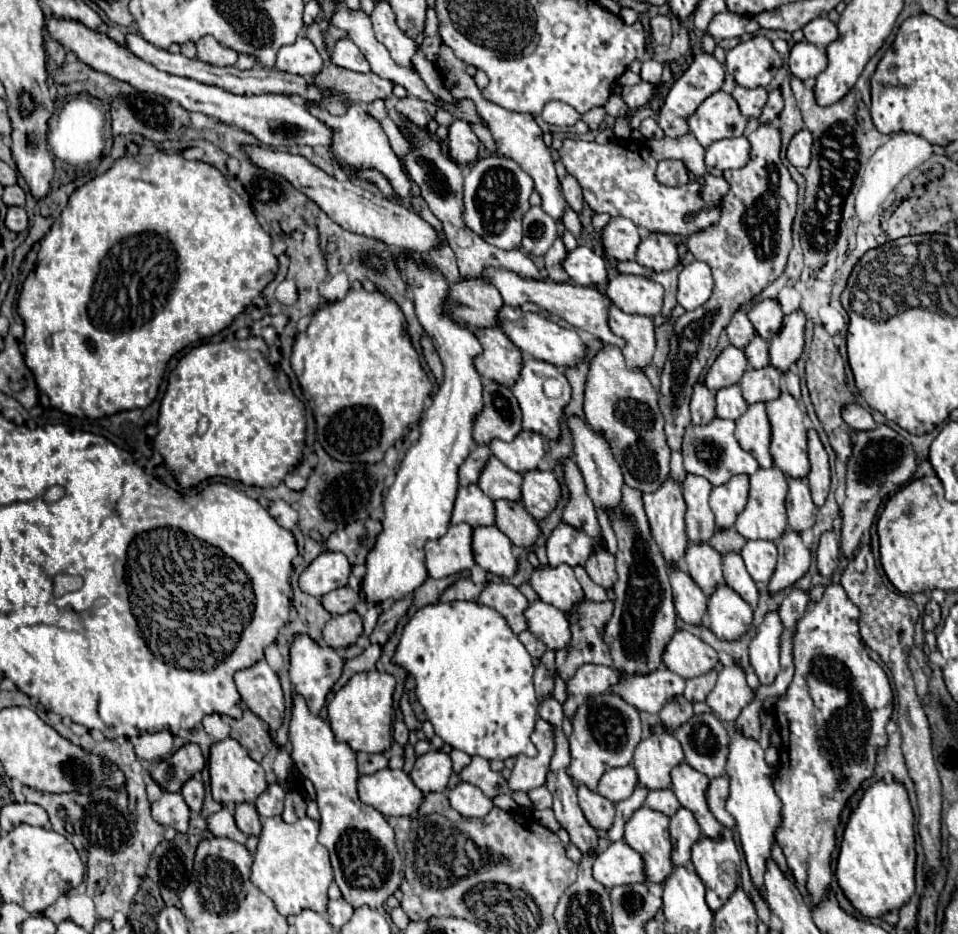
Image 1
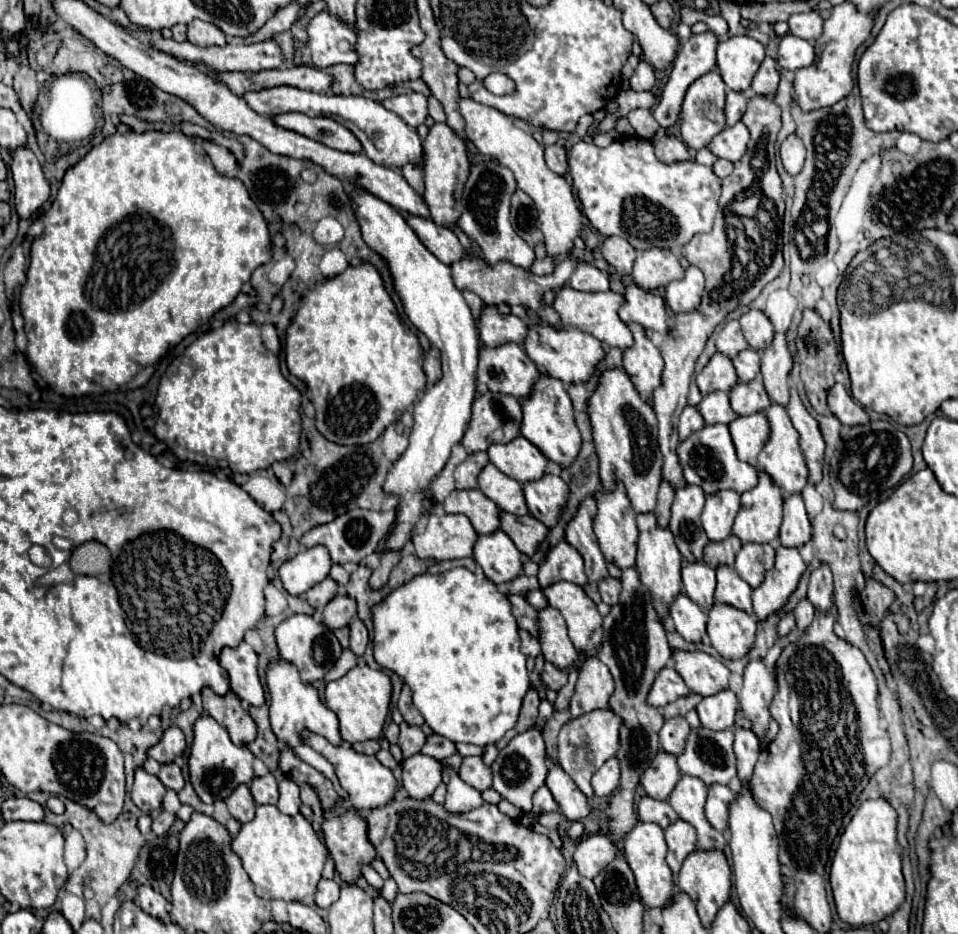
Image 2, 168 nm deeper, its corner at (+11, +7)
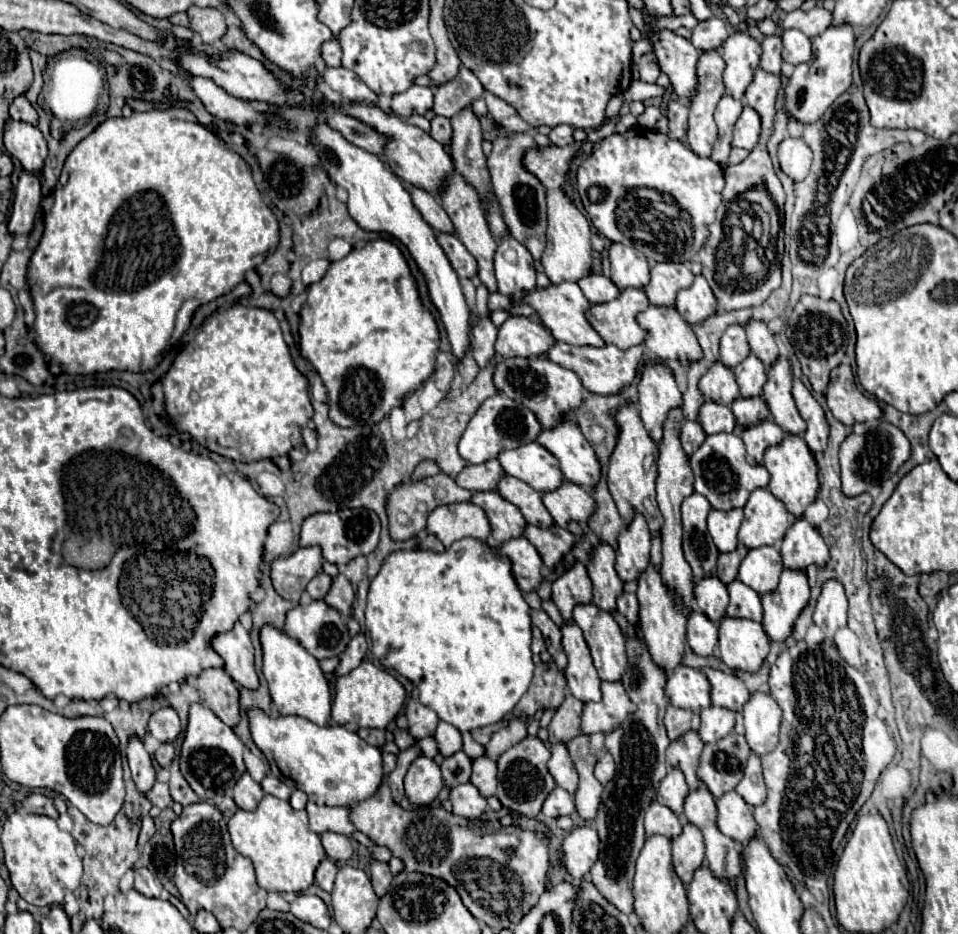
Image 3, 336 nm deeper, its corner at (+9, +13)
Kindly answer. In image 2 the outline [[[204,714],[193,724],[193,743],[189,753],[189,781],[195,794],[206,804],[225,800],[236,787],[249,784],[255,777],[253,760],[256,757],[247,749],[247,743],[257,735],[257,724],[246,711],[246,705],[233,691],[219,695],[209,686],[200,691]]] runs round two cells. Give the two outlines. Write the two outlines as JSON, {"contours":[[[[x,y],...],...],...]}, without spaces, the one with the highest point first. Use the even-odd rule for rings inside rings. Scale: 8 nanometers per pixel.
{"contours":[[[[206,686],[200,691],[200,694],[204,714],[215,719],[230,735],[233,743],[247,746],[247,743],[255,739],[257,724],[246,711],[245,703],[233,691],[219,695]]],[[[206,714],[199,716],[193,724],[193,735],[188,759],[189,781],[203,803],[214,804],[218,799],[225,800],[237,786],[253,780],[253,760],[256,757],[247,746],[233,743],[230,735],[215,719]]]]}

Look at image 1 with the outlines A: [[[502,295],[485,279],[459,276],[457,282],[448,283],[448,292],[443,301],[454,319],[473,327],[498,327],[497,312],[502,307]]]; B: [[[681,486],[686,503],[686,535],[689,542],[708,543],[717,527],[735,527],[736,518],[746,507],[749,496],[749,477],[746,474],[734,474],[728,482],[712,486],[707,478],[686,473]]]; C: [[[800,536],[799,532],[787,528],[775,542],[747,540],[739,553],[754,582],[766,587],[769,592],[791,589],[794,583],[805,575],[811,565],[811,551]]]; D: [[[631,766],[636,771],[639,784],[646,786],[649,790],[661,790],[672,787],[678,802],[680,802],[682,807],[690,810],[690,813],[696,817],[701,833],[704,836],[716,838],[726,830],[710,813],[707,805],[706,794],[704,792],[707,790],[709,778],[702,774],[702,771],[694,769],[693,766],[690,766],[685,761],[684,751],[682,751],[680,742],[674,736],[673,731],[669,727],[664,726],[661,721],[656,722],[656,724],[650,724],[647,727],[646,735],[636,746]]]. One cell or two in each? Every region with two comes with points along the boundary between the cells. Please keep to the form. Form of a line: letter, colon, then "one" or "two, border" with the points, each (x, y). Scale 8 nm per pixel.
A: one
B: two, border (713, 486), (709, 491), (708, 505), (714, 516), (714, 523), (717, 526)
C: two, border (775, 542), (776, 563), (766, 586)
D: two, border (684, 761), (680, 762), (670, 772), (671, 786)

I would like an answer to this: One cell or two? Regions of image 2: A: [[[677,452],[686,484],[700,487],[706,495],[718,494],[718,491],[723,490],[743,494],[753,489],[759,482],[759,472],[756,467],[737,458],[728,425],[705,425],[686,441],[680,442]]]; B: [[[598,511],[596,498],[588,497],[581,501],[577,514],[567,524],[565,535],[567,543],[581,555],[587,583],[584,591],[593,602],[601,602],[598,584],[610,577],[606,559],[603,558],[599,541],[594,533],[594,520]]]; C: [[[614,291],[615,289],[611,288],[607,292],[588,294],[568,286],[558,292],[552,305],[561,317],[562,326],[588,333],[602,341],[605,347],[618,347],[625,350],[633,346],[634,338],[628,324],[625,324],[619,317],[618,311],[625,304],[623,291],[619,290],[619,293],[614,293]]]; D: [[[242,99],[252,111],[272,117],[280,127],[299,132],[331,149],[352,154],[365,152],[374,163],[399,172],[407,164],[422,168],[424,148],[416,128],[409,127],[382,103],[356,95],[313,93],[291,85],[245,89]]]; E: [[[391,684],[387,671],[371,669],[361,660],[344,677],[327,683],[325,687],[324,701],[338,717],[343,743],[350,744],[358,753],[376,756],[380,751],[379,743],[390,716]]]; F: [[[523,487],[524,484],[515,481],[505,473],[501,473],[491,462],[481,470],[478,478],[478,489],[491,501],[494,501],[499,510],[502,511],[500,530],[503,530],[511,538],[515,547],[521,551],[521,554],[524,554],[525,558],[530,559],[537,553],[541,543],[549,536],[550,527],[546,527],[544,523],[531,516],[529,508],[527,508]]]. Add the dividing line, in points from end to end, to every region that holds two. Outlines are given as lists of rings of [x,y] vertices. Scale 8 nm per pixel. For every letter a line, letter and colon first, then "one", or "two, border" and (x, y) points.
A: one
B: one
C: one
D: two, border (272, 118), (293, 111), (328, 116), (340, 122), (359, 141), (362, 151)
E: two, border (379, 740), (367, 739), (357, 741), (352, 746)
F: two, border (502, 512), (511, 512), (518, 516), (530, 514)

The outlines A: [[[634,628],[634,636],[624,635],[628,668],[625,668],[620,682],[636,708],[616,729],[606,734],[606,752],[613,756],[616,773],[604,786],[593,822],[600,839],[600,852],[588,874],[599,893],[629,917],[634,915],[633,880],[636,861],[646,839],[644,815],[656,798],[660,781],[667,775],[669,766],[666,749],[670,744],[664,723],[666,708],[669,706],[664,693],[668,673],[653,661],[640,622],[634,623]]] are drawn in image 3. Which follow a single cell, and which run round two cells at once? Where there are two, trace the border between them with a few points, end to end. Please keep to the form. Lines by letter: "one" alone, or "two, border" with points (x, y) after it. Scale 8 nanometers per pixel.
A: one

